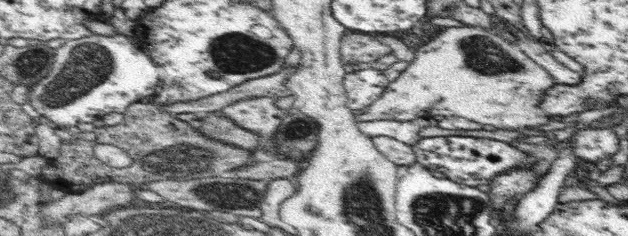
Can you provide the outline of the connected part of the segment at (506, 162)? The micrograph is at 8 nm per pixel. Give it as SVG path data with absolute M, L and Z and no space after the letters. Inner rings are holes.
M467 136L431 137L421 139L412 147L415 153L416 163L421 164L427 170L445 174L447 179L457 183L465 183L467 186L475 182L483 182L489 185L493 177L511 172L512 170L530 169L533 167L533 157L523 153L509 143L495 141L495 139L477 139Z

